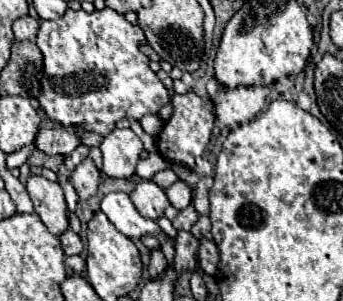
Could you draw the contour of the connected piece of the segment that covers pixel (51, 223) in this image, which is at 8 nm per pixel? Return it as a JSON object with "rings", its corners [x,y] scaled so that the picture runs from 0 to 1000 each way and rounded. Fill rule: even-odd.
{"rings":[[[93,581],[76,608],[76,628],[105,708],[117,714],[140,767],[157,781],[187,774],[198,761],[198,688],[187,668],[181,621],[122,581]]]}

